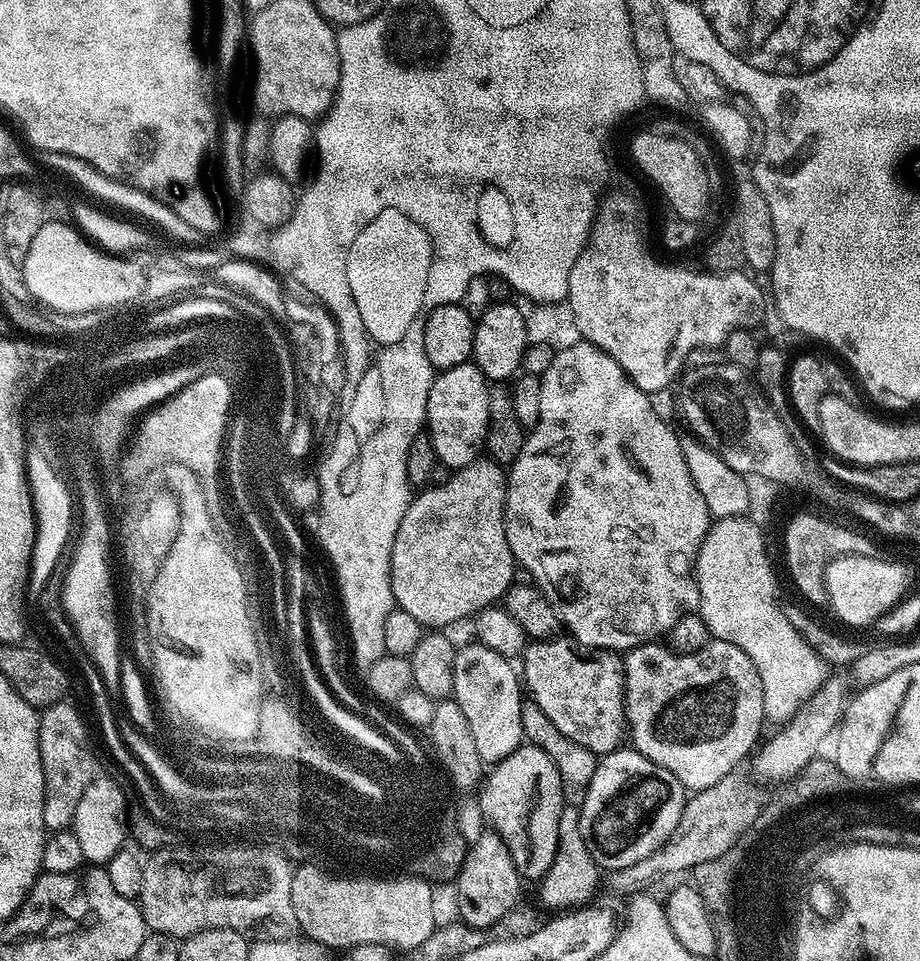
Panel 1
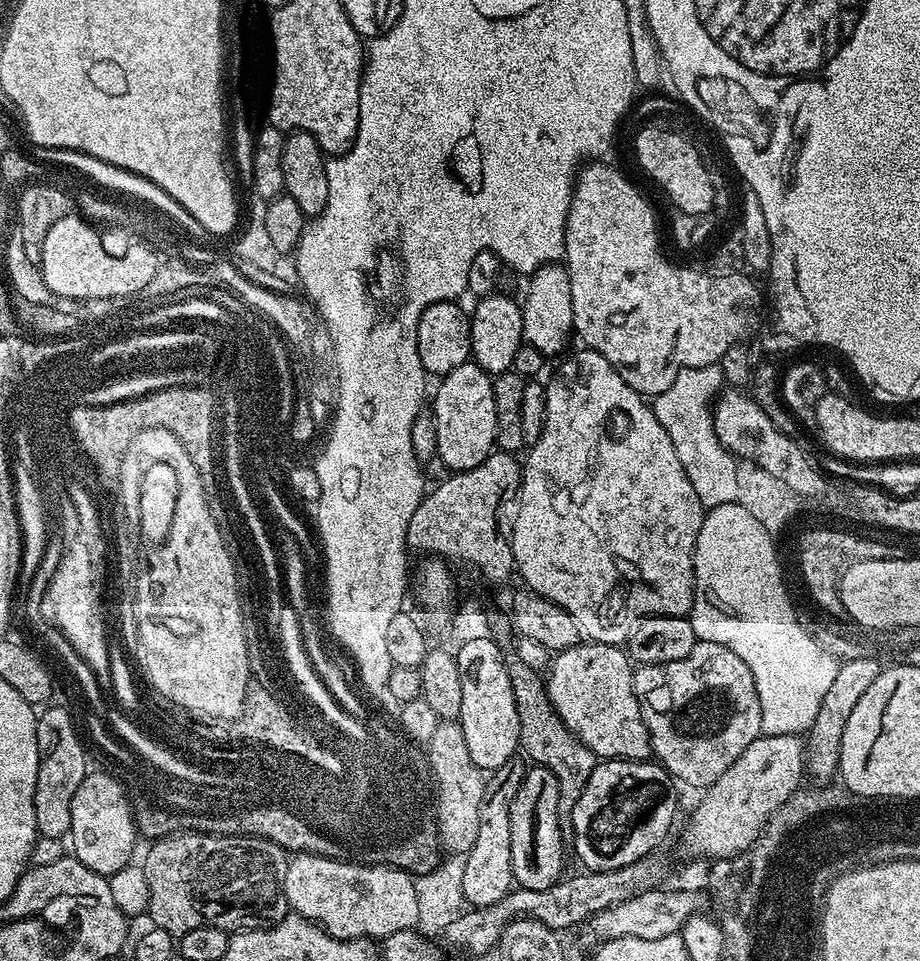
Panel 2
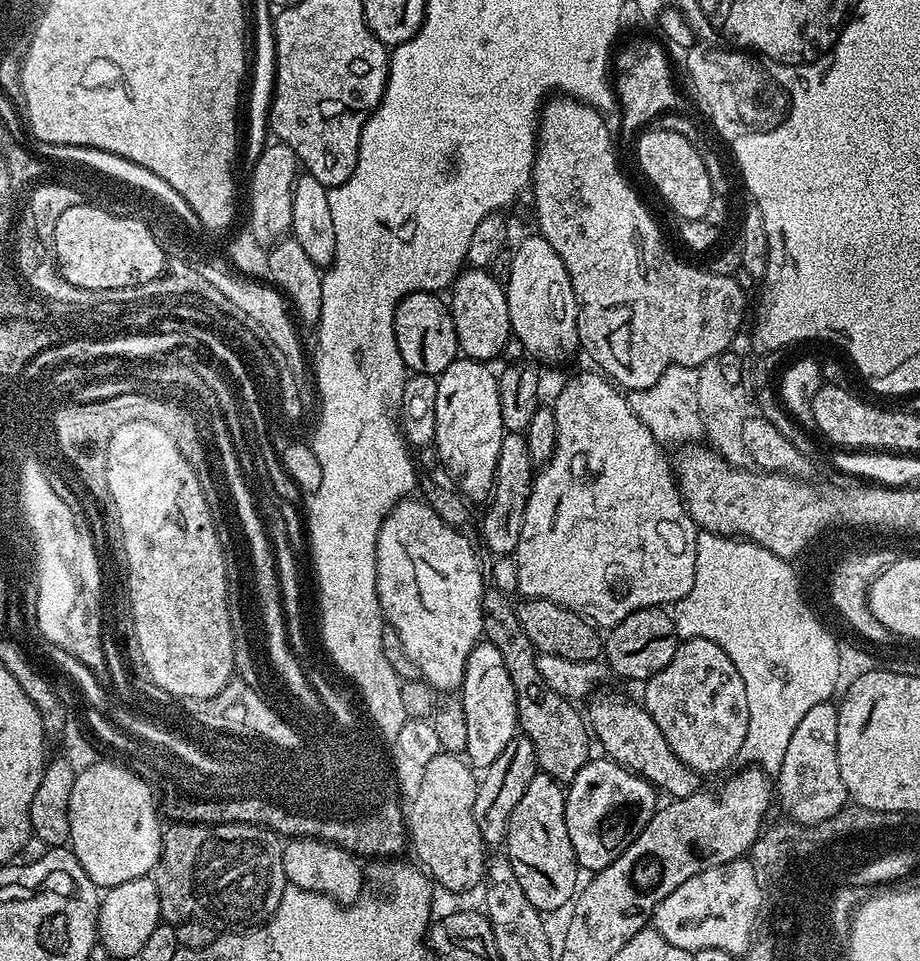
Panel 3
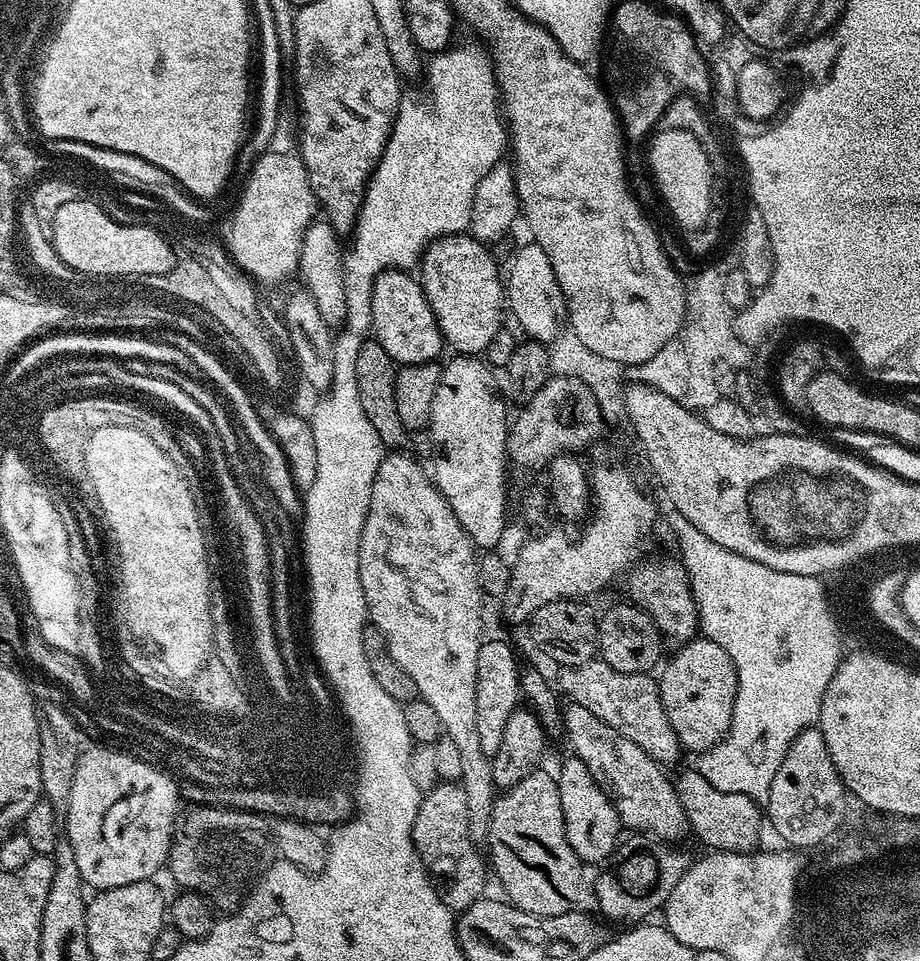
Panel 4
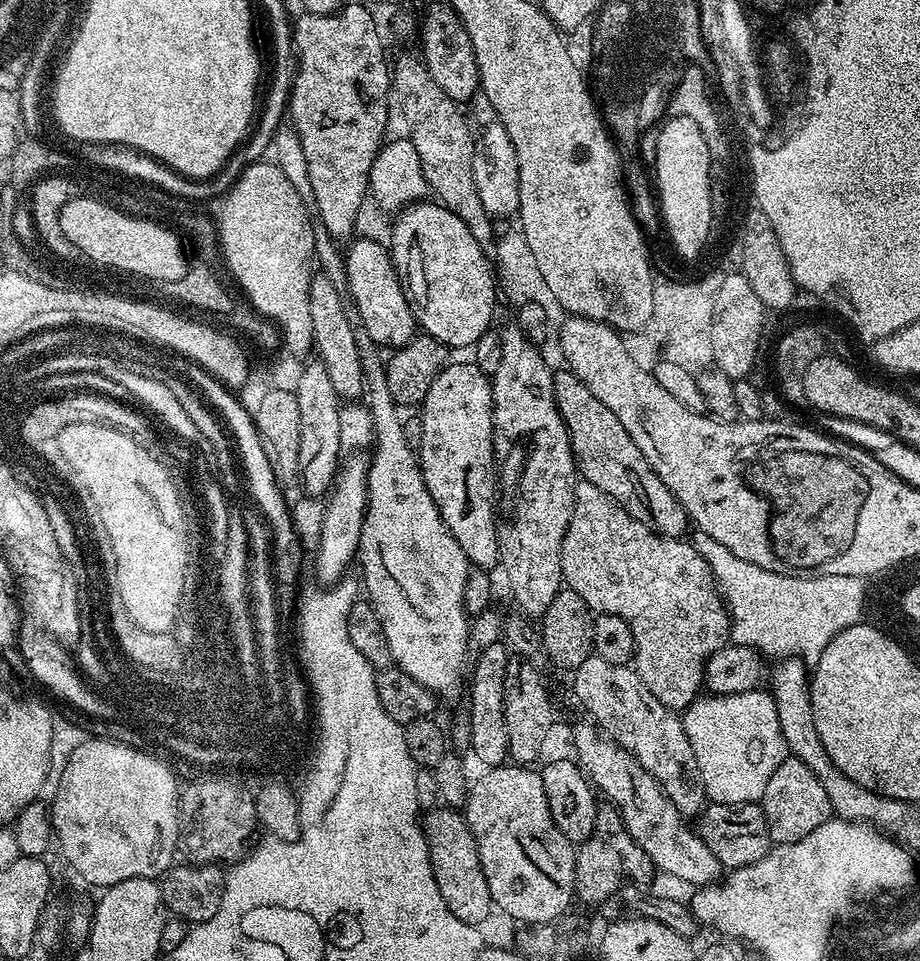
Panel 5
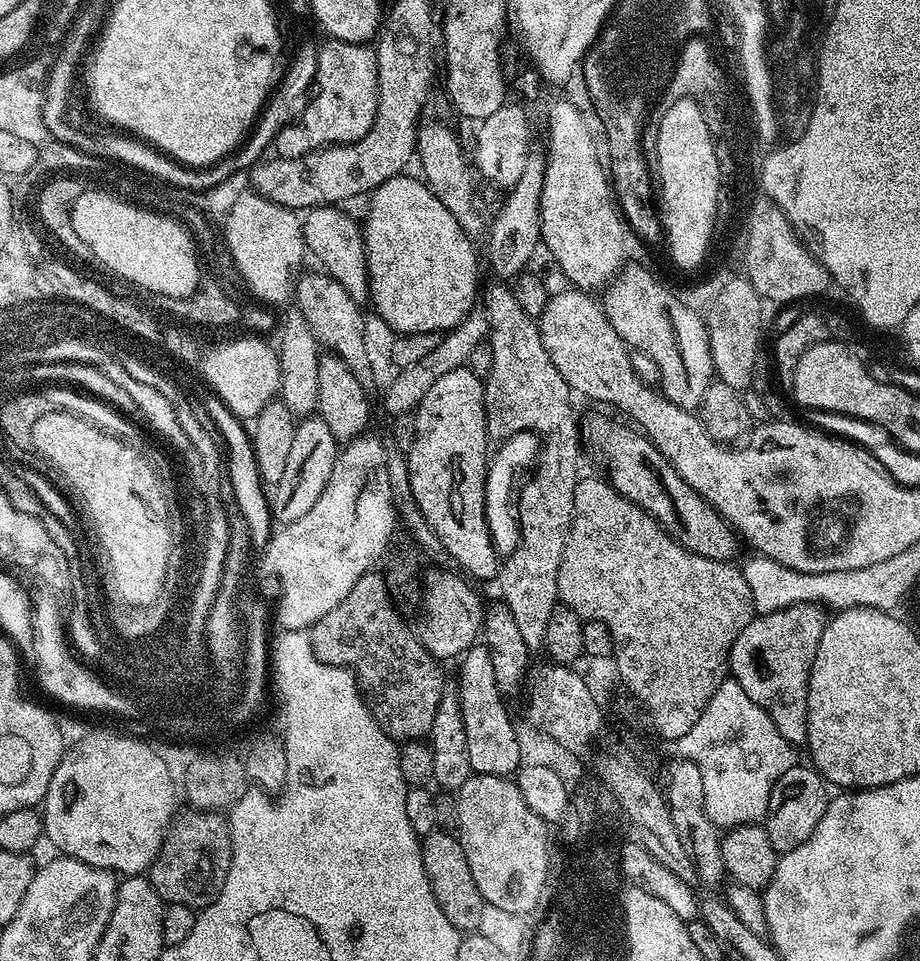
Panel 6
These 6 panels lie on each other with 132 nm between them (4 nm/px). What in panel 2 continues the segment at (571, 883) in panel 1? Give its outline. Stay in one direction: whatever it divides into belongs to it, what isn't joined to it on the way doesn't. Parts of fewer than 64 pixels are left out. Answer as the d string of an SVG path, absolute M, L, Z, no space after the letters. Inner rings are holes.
M515 654L505 655L506 674L510 674L510 690L514 690L514 707L518 710L518 730L520 731L520 748L523 755L533 765L550 770L560 783L558 798L558 814L560 815L560 833L564 841L572 839L572 811L578 806L578 798L582 798L582 790L586 782L590 782L590 774L595 770L598 757L562 722L562 718L554 710L548 697L548 686L545 677L535 672L522 658Z

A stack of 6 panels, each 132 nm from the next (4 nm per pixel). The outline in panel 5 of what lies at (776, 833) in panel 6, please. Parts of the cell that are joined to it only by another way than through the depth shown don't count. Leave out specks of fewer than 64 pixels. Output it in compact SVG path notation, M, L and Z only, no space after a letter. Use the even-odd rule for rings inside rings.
M789 755L782 762L782 766L774 770L766 786L762 807L773 845L798 842L806 838L810 830L818 830L818 826L822 826L822 822L826 822L833 815L825 788L818 782L818 778L814 778L810 766L806 766L806 762L794 755Z

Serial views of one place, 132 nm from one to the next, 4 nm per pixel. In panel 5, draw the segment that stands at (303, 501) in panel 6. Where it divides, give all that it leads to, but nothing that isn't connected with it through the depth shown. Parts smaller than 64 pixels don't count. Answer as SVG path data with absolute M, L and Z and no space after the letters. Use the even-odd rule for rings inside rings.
M308 362L303 365L295 394L298 398L300 433L302 434L302 439L298 442L300 484L308 491L305 493L309 497L320 498L320 495L323 497L333 485L334 475L342 458L340 447L342 401L334 394L334 386L330 383L330 374L326 374L326 366L319 362L313 362L313 364Z

